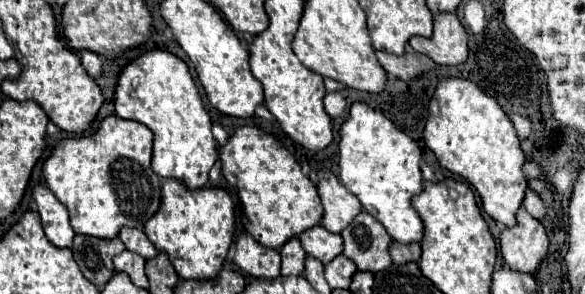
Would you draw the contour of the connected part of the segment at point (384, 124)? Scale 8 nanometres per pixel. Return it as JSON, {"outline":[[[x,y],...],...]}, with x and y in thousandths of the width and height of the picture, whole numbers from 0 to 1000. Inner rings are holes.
{"outline":[[[605,350],[595,378],[591,412],[581,432],[581,616],[585,629],[612,670],[619,711],[646,745],[670,813],[684,827],[718,820],[725,765],[708,718],[701,670],[721,650],[718,588],[718,500],[684,446],[663,398],[639,378],[626,350]]]}

